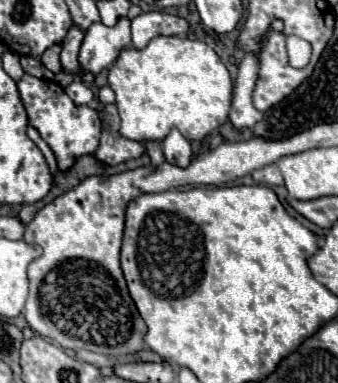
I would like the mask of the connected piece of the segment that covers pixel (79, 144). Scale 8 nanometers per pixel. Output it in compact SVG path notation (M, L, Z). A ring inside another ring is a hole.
M25 74L17 82L17 88L19 88L21 100L25 104L29 122L39 130L41 138L51 146L51 150L57 158L59 170L71 168L79 156L93 154L97 150L99 134L101 134L101 120L97 116L97 110L93 110L91 106L75 106L59 84L57 84L57 92L55 92L49 88L49 84L45 80L39 80L29 74Z

